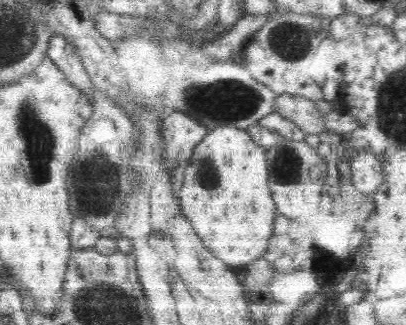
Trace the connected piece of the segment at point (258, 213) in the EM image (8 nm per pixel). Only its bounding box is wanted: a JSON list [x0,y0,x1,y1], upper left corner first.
[178,125,277,270]

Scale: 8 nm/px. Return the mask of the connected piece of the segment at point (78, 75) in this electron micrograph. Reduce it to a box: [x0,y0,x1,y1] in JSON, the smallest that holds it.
[48,33,95,104]

